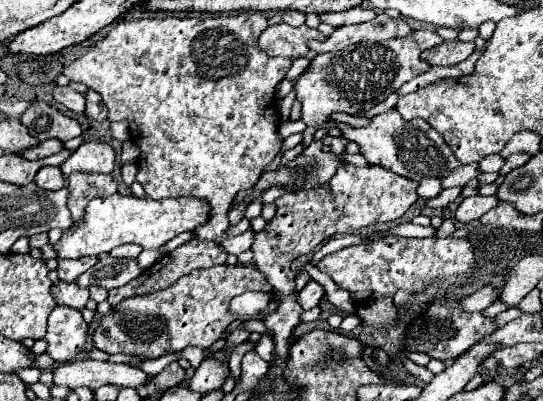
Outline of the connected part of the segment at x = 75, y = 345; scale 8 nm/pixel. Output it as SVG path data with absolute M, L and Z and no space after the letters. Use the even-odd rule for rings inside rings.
M55 306L49 316L49 328L45 334L47 354L57 362L71 362L85 350L89 324L81 312L67 306Z

